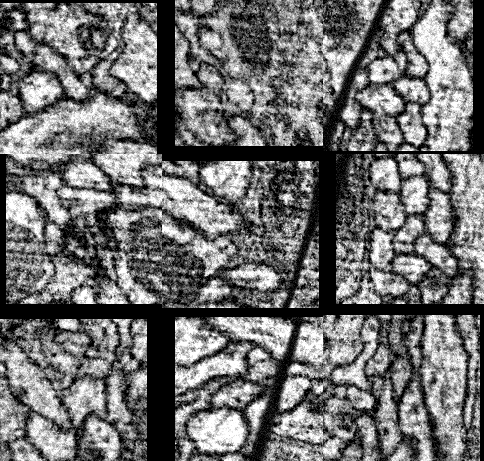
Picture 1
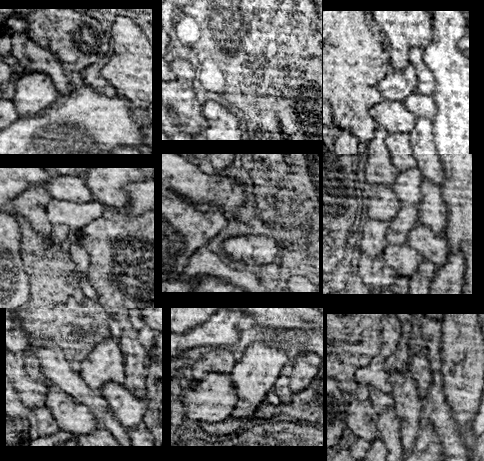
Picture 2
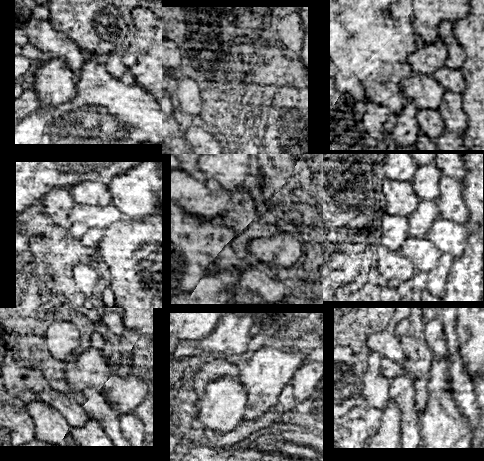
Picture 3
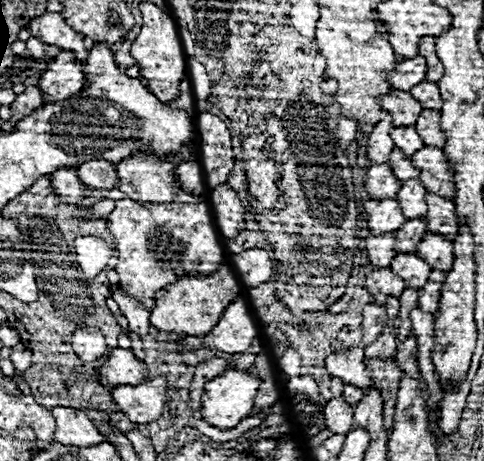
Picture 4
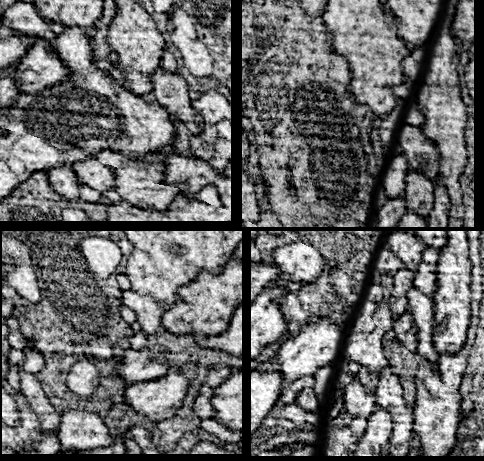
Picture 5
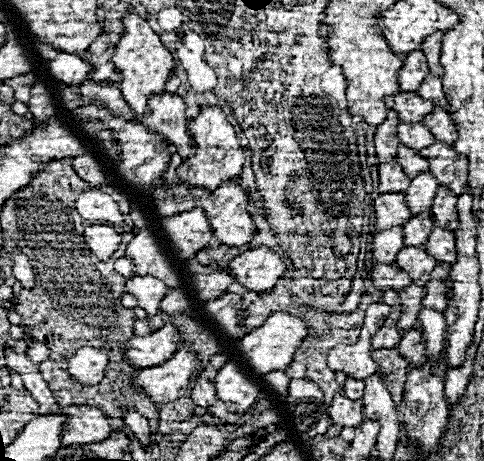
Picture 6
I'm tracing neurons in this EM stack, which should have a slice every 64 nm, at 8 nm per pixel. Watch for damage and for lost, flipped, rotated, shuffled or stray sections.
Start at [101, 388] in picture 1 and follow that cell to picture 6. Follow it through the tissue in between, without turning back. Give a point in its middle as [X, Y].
[151, 351]

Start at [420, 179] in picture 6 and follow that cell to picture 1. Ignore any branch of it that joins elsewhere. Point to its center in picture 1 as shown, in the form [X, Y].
[415, 192]

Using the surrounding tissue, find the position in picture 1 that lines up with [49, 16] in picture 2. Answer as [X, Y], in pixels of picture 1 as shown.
[56, 11]

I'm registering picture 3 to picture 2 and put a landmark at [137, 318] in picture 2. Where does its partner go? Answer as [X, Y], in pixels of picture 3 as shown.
[116, 328]

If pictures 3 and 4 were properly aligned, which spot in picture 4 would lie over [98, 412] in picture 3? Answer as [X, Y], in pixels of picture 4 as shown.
[109, 433]

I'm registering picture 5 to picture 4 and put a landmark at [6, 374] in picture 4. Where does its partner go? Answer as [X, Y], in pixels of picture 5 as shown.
[13, 375]

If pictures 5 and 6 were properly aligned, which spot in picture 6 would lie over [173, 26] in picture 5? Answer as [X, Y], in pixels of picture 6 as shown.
[180, 43]

